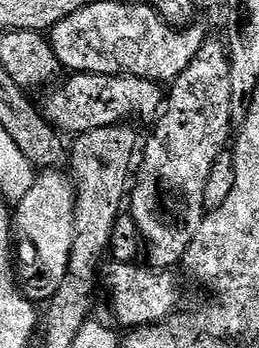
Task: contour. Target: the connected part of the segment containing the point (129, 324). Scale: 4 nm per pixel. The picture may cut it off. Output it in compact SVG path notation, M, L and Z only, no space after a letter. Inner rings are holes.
M112 261L103 270L102 285L108 288L108 301L112 304L112 313L117 321L115 324L125 325L125 330L131 331L144 325L157 325L171 317L181 308L180 281L176 275L173 270L153 269L144 263Z

